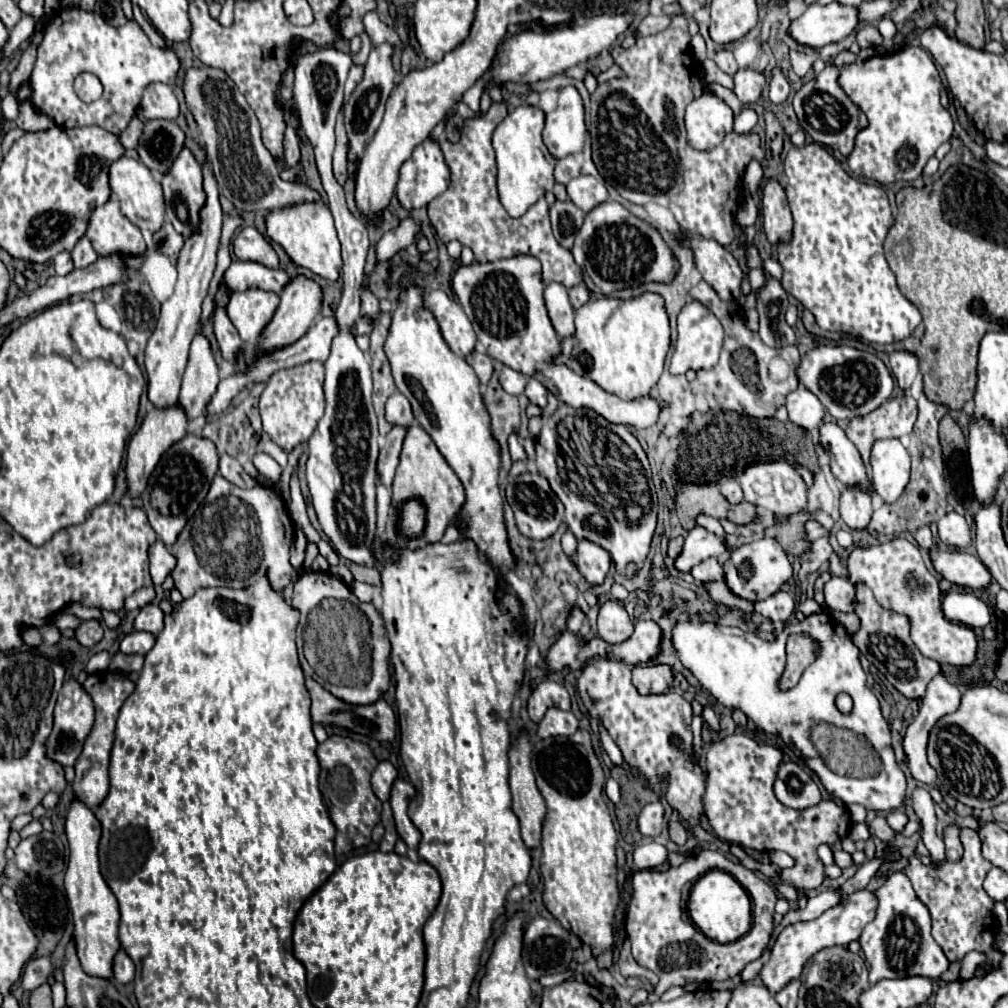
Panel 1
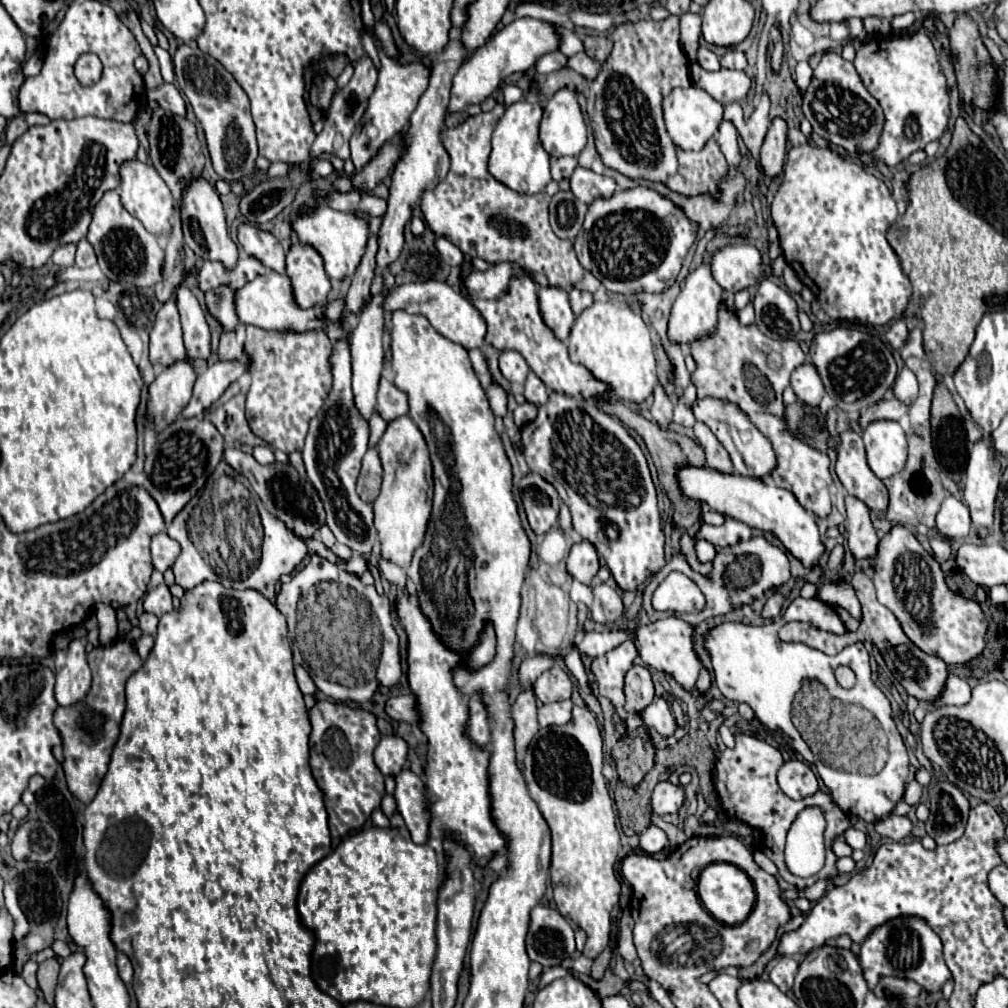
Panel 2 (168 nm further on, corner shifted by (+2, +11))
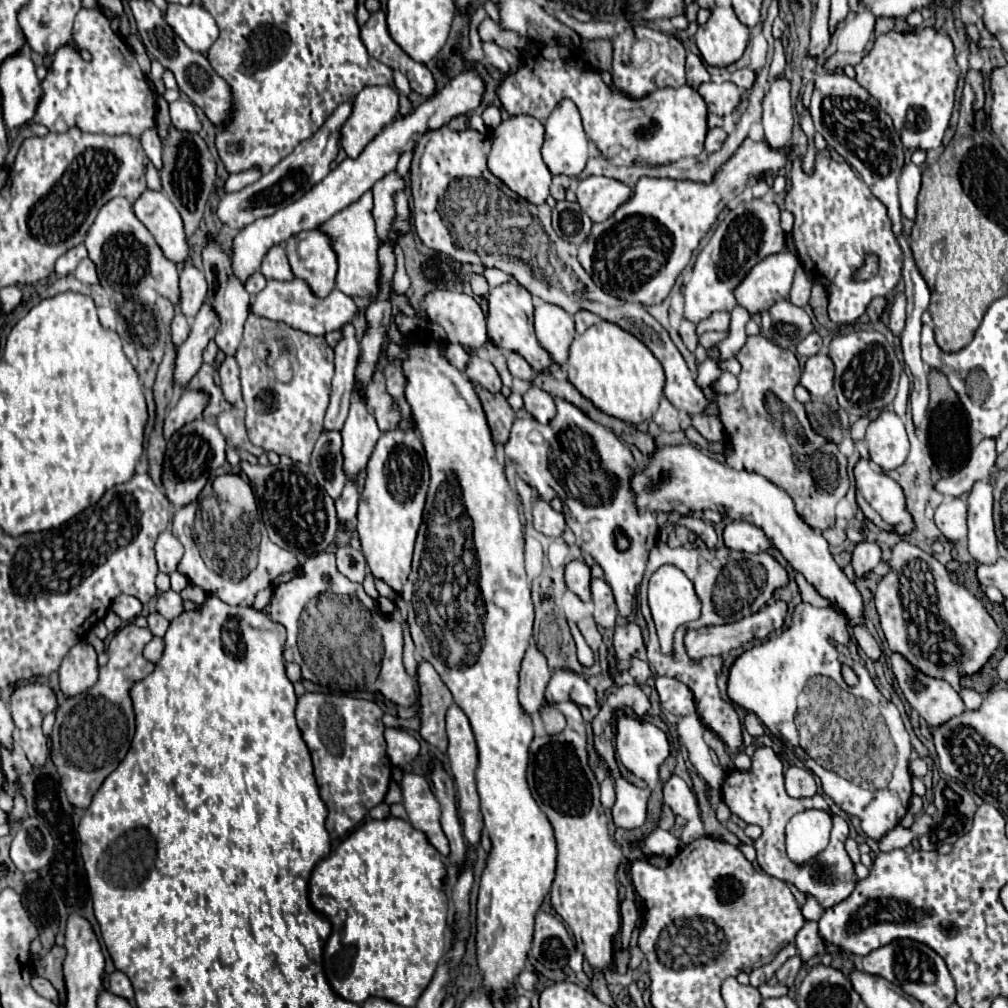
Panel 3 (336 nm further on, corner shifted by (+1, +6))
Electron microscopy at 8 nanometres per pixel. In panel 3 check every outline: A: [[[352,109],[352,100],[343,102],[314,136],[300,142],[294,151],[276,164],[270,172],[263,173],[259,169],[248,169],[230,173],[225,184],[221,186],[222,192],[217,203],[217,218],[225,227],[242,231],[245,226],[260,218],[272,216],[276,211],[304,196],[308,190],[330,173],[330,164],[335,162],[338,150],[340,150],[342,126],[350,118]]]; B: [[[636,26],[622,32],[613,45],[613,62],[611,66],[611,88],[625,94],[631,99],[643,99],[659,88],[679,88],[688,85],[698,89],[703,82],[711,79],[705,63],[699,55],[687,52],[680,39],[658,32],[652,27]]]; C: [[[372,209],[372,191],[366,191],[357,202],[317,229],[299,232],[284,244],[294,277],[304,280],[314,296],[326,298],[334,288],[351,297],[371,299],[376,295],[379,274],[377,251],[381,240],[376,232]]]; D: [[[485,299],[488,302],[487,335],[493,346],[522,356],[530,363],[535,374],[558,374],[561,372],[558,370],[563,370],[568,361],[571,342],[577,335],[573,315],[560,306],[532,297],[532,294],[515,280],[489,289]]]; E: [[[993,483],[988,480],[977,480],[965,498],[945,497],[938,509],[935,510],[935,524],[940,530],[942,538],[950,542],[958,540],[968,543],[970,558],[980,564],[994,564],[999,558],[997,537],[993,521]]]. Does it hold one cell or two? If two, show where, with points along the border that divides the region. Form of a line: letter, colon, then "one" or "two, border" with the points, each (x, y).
A: two, border (263, 173), (256, 181), (250, 182), (237, 191), (222, 192)
B: two, border (687, 52), (684, 58), (685, 80), (687, 84)
C: two, border (316, 229), (319, 229), (328, 238), (331, 249), (336, 257), (335, 287)
D: two, border (533, 297), (532, 324), (535, 338), (541, 347), (562, 367)
E: two, border (965, 497), (967, 530), (965, 541)

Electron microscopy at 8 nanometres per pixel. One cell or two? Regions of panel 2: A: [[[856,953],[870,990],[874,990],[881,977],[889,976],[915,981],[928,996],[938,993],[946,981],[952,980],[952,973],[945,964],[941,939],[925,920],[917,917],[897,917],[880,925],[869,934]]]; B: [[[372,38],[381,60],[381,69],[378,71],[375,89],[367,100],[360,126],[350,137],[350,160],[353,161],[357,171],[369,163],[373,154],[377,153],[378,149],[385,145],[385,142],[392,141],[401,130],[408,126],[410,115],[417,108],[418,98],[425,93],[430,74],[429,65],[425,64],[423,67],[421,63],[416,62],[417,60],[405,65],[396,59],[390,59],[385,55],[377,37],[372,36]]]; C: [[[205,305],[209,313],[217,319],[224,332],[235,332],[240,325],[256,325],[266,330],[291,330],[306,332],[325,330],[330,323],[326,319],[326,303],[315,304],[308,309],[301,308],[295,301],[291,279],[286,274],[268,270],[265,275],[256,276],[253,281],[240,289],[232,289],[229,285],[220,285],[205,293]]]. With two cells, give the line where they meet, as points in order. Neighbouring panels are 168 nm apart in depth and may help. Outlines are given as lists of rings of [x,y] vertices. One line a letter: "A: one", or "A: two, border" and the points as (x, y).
A: one
B: one
C: two, border (237, 290), (235, 310), (242, 324)

